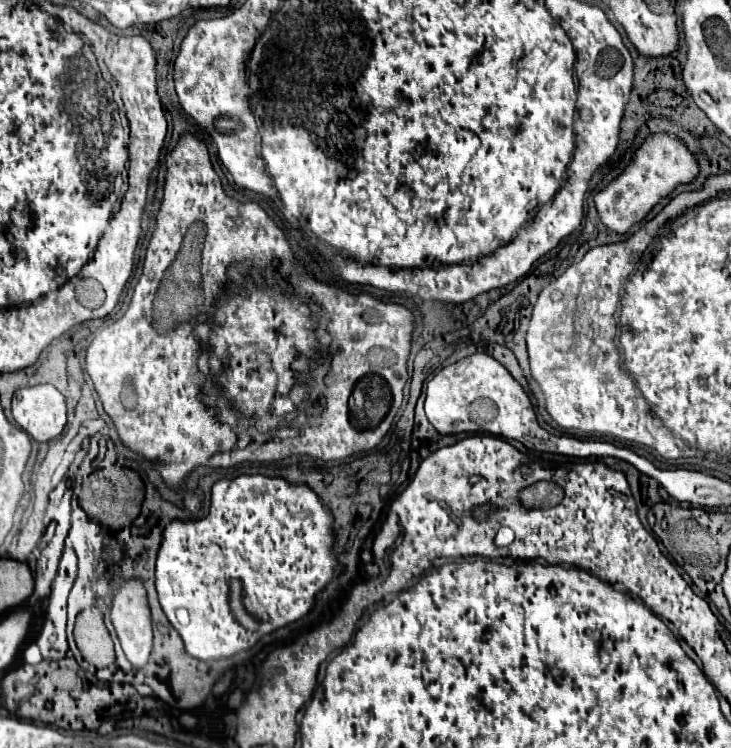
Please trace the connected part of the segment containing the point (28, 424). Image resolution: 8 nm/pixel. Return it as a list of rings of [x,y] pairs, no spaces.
[[[50,384],[18,388],[12,398],[12,416],[36,442],[48,442],[64,430],[64,396]]]

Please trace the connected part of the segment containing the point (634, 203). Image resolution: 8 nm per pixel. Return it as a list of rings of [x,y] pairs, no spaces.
[[[670,134],[648,136],[646,142],[640,146],[640,150],[636,150],[624,174],[620,174],[614,182],[610,182],[602,192],[594,196],[600,220],[610,230],[624,234],[632,224],[640,222],[660,198],[668,196],[678,184],[690,182],[696,174],[698,164],[684,142],[680,142]]]

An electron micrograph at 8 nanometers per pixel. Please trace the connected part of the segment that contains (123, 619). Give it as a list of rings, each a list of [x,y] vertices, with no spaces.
[[[132,578],[122,588],[114,590],[110,618],[126,658],[136,668],[142,668],[152,652],[152,624],[144,586],[138,578]]]

